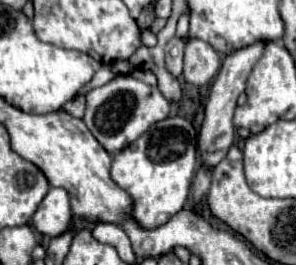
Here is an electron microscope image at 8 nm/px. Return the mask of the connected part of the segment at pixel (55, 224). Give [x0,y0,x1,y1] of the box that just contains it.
[33,187,71,237]

